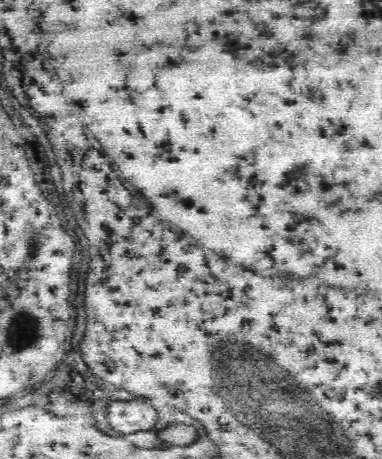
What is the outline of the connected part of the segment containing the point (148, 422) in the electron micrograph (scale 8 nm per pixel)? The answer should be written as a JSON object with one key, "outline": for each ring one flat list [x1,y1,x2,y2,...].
{"outline":[[146,401,110,402,108,404,110,426,122,434,150,430,157,423,158,412]]}

